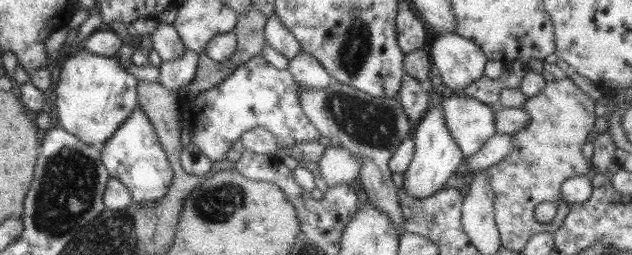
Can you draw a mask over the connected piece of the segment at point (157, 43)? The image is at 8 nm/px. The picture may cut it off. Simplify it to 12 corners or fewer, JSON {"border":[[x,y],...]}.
{"border":[[159,22],[145,43],[162,61],[183,55],[186,47],[173,24]]}

